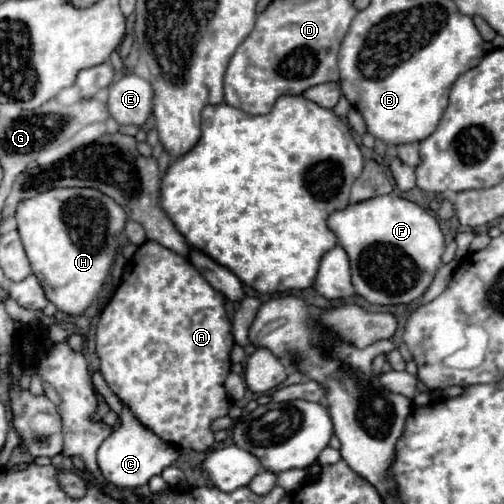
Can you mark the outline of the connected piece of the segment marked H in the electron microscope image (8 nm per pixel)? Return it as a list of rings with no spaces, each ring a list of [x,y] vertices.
[[[54,188],[22,200],[16,210],[18,232],[46,298],[64,314],[80,316],[100,296],[126,224],[126,212],[94,188]]]

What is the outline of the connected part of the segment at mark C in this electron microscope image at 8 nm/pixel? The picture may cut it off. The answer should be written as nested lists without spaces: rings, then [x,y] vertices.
[[[98,370],[92,372],[92,384],[94,384],[94,390],[108,402],[108,406],[120,416],[120,428],[114,430],[98,448],[98,468],[102,472],[102,476],[114,484],[116,488],[122,488],[122,490],[134,490],[138,486],[144,486],[148,484],[148,480],[156,474],[160,474],[166,466],[174,464],[178,460],[178,450],[170,444],[170,442],[164,442],[162,438],[158,438],[152,430],[144,428],[132,414],[130,410],[114,396],[114,392],[108,388],[108,384],[104,382],[104,378],[100,376]]]

